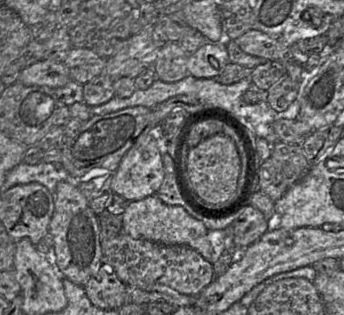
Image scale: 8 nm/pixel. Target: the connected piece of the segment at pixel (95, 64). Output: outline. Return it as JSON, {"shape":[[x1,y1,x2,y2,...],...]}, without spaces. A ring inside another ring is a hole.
{"shape":[[72,47,64,64,69,69,71,80,84,85,105,73,107,59,89,49]]}

